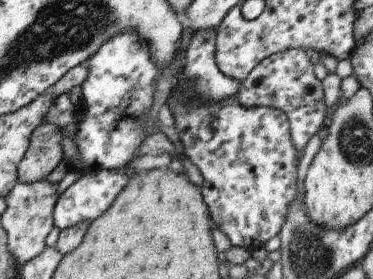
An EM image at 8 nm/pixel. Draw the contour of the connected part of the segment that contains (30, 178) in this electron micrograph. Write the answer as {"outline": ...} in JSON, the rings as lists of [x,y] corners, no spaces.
{"outline":[[[39,124],[29,138],[28,148],[17,164],[17,182],[35,183],[46,179],[51,170],[63,158],[60,140],[66,136],[55,124]]]}

